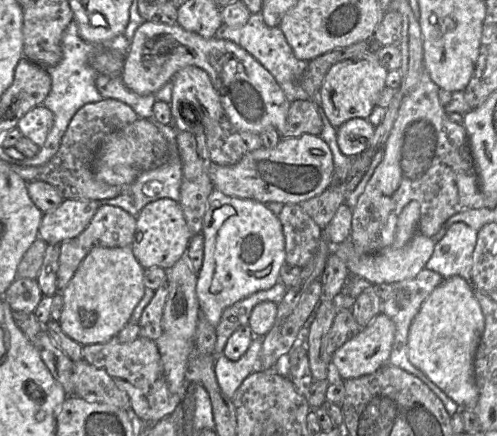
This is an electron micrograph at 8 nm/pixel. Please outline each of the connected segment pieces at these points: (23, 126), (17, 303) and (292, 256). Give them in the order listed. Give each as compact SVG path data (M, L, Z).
M39 105L27 112L18 122L22 135L37 146L42 147L54 124L54 114L45 106Z
M16 277L2 296L12 311L34 312L43 294L36 279Z
M285 204L278 218L285 239L285 262L304 267L318 247L322 230L300 204Z

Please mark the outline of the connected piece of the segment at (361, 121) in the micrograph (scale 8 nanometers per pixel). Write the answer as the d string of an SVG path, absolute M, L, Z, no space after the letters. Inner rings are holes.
M353 118L337 128L337 143L341 152L356 157L366 150L374 135L375 127L365 118Z

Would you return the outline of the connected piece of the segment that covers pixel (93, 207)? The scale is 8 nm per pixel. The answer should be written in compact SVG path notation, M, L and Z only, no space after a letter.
M64 200L55 210L43 214L39 237L48 244L61 244L77 237L91 222L99 206L96 200Z

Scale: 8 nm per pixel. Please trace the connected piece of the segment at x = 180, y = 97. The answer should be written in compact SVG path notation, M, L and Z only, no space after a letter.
M187 66L179 70L170 81L173 86L170 102L172 126L178 130L179 109L190 108L200 113L200 122L206 129L226 117L219 94L209 75L201 68Z

